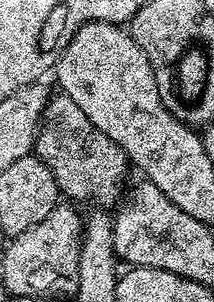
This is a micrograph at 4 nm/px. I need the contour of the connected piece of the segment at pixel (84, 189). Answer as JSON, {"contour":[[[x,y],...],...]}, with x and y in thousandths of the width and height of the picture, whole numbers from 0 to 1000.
{"contour":[[[299,311],[234,321],[182,407],[154,503],[210,550],[229,550],[299,652],[336,649],[313,652],[336,666],[444,662],[425,669],[500,695],[533,692],[570,666],[603,609],[589,503],[495,454],[336,325]]]}

